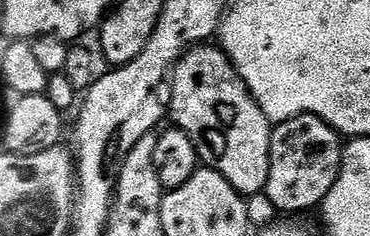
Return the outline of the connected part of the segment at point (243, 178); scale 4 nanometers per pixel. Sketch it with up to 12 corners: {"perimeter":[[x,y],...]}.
{"perimeter":[[218,45],[174,65],[173,126],[244,197],[272,124]]}

